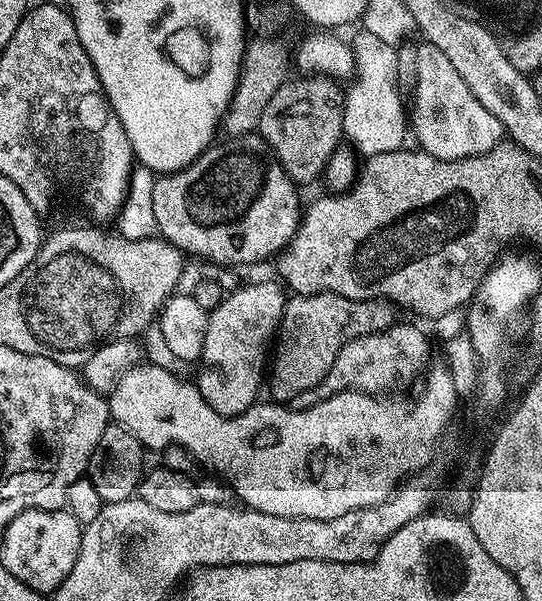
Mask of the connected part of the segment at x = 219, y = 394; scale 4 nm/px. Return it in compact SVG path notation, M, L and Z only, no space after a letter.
M256 282L248 284L236 292L225 295L218 308L209 313L206 338L203 341L203 352L198 359L198 379L196 385L200 395L220 415L232 417L241 414L252 406L259 397L258 390L262 380L262 372L266 370L266 348L270 346L273 334L279 329L281 316L284 315L286 301L285 289L277 282Z

